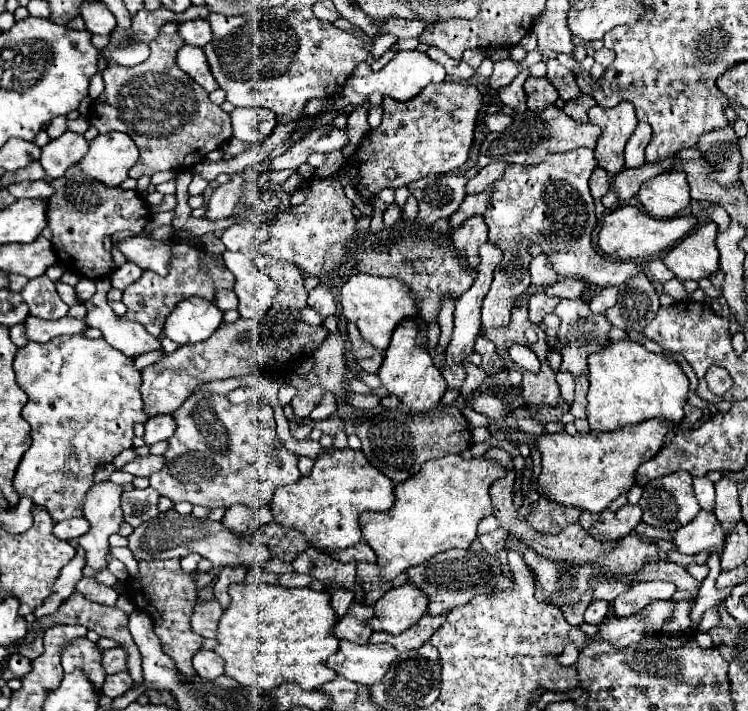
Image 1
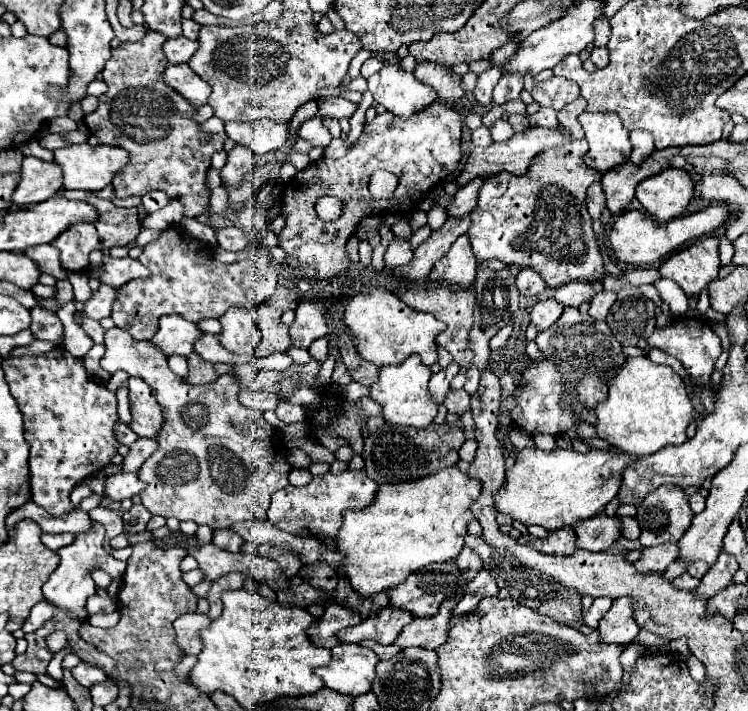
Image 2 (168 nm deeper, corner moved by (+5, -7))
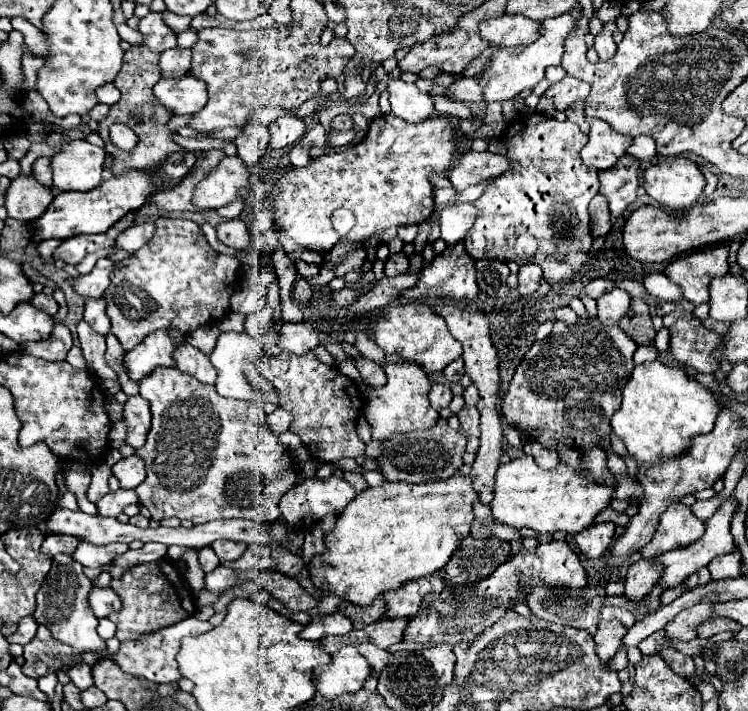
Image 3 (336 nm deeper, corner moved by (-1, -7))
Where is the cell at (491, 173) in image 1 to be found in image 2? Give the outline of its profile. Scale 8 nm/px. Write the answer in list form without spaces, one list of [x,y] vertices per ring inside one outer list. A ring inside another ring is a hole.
[[[475,178],[469,184],[465,184],[461,190],[457,190],[453,206],[449,206],[449,216],[463,216],[469,214],[477,206],[477,196],[481,186],[485,184],[485,178]]]

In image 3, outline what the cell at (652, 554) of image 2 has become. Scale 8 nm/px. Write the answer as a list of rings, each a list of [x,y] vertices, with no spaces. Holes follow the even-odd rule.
[[[639,560],[629,566],[625,576],[625,598],[639,602],[643,600],[655,586],[659,574],[663,572],[663,566],[653,560]]]

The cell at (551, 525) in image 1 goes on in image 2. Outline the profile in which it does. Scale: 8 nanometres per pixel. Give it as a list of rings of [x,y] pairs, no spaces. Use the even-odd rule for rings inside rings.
[[[571,526],[559,528],[549,532],[547,538],[535,538],[535,550],[543,552],[543,554],[573,554],[575,546],[575,532]]]

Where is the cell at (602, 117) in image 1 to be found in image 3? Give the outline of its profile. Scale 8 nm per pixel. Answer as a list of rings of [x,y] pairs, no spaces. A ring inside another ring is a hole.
[[[587,118],[591,130],[589,130],[589,142],[581,148],[581,158],[583,158],[583,164],[585,166],[595,166],[597,170],[609,170],[629,148],[631,144],[631,138],[629,136],[623,136],[615,130],[611,130],[611,126],[599,118]]]

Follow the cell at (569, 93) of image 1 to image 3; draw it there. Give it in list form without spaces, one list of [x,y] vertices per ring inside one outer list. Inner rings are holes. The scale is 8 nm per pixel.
[[[565,76],[561,82],[551,84],[551,88],[547,90],[549,98],[555,102],[557,110],[567,110],[573,102],[577,100],[585,100],[589,96],[589,86],[583,80],[575,80],[571,76]]]

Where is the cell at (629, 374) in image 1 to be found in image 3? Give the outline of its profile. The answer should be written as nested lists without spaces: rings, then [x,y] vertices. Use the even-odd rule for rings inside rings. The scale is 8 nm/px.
[[[655,360],[635,366],[623,390],[623,404],[613,414],[611,426],[635,458],[637,468],[645,470],[645,466],[655,466],[659,460],[683,456],[697,434],[713,430],[719,412],[719,396],[695,378],[689,378],[681,368],[671,368]]]

